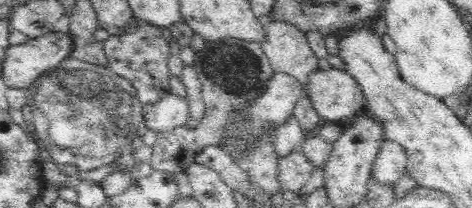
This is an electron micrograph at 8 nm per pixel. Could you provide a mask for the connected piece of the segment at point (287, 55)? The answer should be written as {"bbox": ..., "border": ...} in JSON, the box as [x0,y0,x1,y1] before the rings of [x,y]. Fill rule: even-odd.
{"bbox":[262,21,319,86],"border":[[[285,21],[267,22],[262,43],[275,71],[290,74],[308,86],[310,74],[319,69],[318,58],[302,30]]]}

